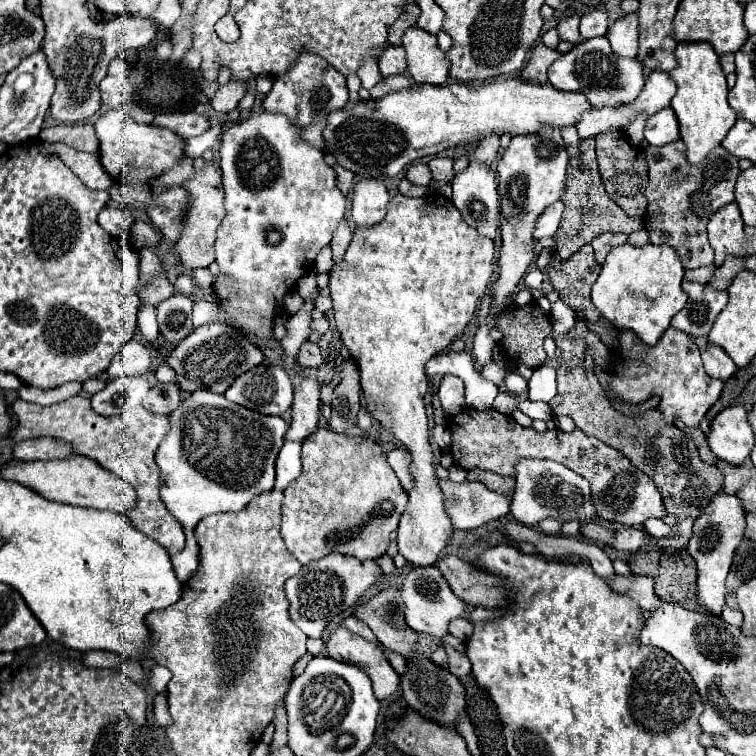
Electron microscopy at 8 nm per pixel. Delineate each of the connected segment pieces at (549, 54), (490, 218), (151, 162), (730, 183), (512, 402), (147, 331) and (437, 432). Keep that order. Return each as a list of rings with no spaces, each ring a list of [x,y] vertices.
[[[539,43],[537,47],[533,47],[531,57],[525,65],[525,69],[519,73],[519,77],[523,81],[537,81],[537,83],[547,83],[547,69],[551,67],[553,61],[557,61],[561,57],[559,51],[555,49],[547,49],[543,43]]]
[[[471,161],[461,173],[457,173],[451,181],[453,189],[453,205],[459,209],[463,219],[473,225],[481,235],[493,239],[497,235],[497,219],[499,219],[499,195],[497,195],[497,179],[489,165]]]
[[[125,107],[109,109],[95,121],[95,131],[101,143],[99,157],[105,171],[117,181],[151,181],[163,171],[171,169],[183,157],[183,139],[175,137],[169,129],[159,129],[155,125],[135,123]]]
[[[673,141],[663,147],[645,149],[649,165],[649,185],[647,185],[647,215],[645,229],[649,231],[651,243],[671,245],[683,269],[697,269],[713,263],[713,249],[707,243],[707,223],[713,213],[717,213],[727,203],[735,201],[735,183],[739,177],[739,159],[731,155],[725,147],[715,147],[699,165],[687,165],[683,141]]]
[[[499,393],[499,395],[495,397],[493,409],[497,409],[497,411],[503,413],[503,415],[511,415],[513,411],[519,409],[517,405],[519,405],[519,397],[515,397],[515,395],[511,395],[511,393]]]
[[[145,305],[139,309],[139,329],[141,335],[145,337],[147,343],[155,343],[159,339],[159,331],[157,331],[157,317],[155,317],[155,307],[153,305]]]
[[[435,425],[435,429],[433,429],[433,441],[439,447],[443,447],[443,451],[447,451],[451,447],[451,433],[449,433],[449,429],[443,427],[443,425]]]

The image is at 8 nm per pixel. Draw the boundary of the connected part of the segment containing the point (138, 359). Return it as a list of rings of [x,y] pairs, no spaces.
[[[131,339],[111,361],[107,369],[107,377],[119,379],[127,375],[143,375],[151,371],[151,367],[153,367],[153,353],[149,351],[149,347]]]

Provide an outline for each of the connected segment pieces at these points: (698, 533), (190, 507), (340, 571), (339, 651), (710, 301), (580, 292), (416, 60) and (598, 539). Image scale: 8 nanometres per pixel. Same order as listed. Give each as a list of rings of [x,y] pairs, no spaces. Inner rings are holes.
[[[717,493],[717,497],[713,497],[703,515],[697,517],[693,525],[693,535],[687,543],[687,551],[695,559],[699,571],[695,597],[697,605],[709,611],[711,615],[721,615],[725,609],[725,577],[729,573],[733,553],[743,539],[743,531],[745,531],[745,511],[735,495],[725,493]]]
[[[195,391],[191,397],[179,403],[179,407],[169,415],[171,429],[157,447],[155,461],[161,471],[161,501],[165,503],[167,511],[183,525],[187,543],[183,551],[171,557],[171,563],[175,567],[177,579],[185,581],[195,573],[199,565],[199,547],[195,541],[195,527],[197,523],[213,513],[231,513],[231,511],[241,511],[245,505],[257,497],[263,491],[273,489],[275,483],[275,459],[277,453],[283,445],[285,431],[289,425],[281,417],[271,417],[271,415],[261,415],[255,413],[247,407],[235,405],[227,401],[223,395],[215,395],[211,391]]]
[[[331,553],[307,567],[285,583],[285,593],[291,603],[289,617],[307,637],[321,637],[327,623],[357,603],[361,593],[381,577],[381,569],[375,561],[359,561],[351,555]]]
[[[339,625],[327,639],[327,653],[337,661],[363,669],[373,681],[373,691],[379,701],[391,697],[399,689],[399,675],[385,659],[381,647],[375,647],[363,637],[357,637],[343,625]]]
[[[683,279],[681,287],[689,295],[689,301],[683,311],[673,317],[671,327],[681,329],[691,337],[707,337],[717,315],[727,305],[727,291],[719,291],[711,285],[701,285],[687,279]]]
[[[583,245],[567,261],[555,261],[547,267],[553,287],[561,293],[561,301],[569,305],[577,317],[599,321],[601,313],[591,303],[591,285],[597,281],[601,265],[593,257],[591,245]]]
[[[411,27],[403,35],[403,49],[407,53],[407,71],[415,83],[443,85],[447,81],[449,65],[435,35]]]
[[[589,521],[589,523],[583,523],[583,525],[581,525],[581,535],[583,535],[585,539],[589,539],[589,541],[595,541],[595,543],[599,543],[599,545],[605,545],[605,543],[611,541],[613,531],[597,525],[595,521]]]

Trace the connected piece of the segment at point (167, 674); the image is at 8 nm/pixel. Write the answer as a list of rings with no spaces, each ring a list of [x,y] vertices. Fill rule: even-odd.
[[[155,665],[151,669],[151,675],[149,675],[147,685],[153,687],[157,693],[163,693],[165,687],[167,687],[167,683],[169,683],[169,679],[171,679],[171,671],[165,669],[165,667],[161,667],[161,665]]]

